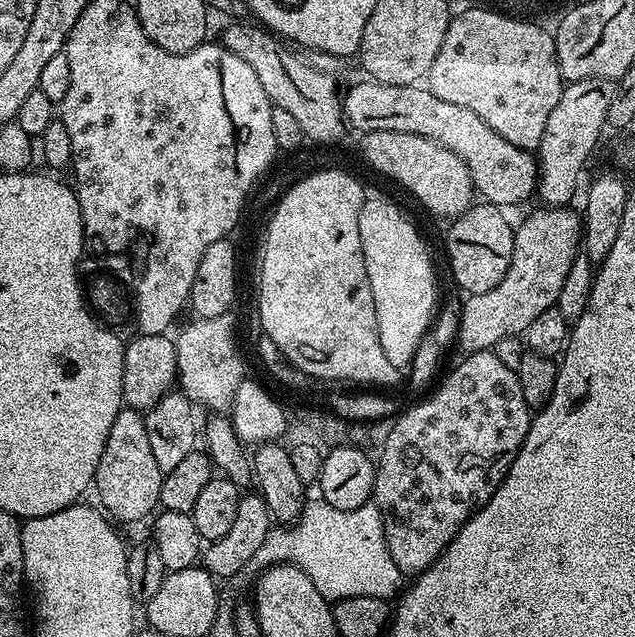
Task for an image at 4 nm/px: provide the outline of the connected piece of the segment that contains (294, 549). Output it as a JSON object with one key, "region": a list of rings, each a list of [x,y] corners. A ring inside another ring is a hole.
{"region":[[[321,500],[307,501],[297,522],[270,529],[268,536],[264,536],[264,544],[260,544],[260,552],[256,552],[254,562],[262,568],[275,564],[299,566],[304,576],[316,584],[316,592],[328,600],[348,597],[390,600],[404,586],[404,575],[396,568],[392,552],[388,552],[384,520],[373,504],[341,510]]]}

